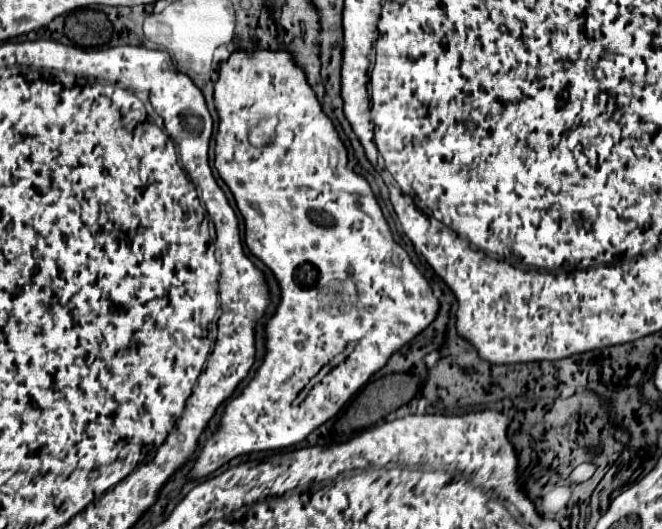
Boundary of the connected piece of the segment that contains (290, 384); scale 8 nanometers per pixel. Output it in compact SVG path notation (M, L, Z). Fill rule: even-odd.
M232 52L228 60L220 62L220 76L214 86L214 104L220 118L214 146L214 166L236 198L236 206L246 226L244 242L248 250L272 270L280 286L280 304L266 322L266 354L260 368L240 396L226 404L220 426L204 442L190 466L190 480L212 474L236 456L286 448L302 442L312 430L334 418L342 406L378 370L382 370L382 366L386 366L394 352L434 322L440 310L440 302L434 296L430 282L412 264L406 250L394 242L370 184L348 168L348 150L342 144L332 120L322 112L304 70L294 62L290 52ZM264 116L278 118L276 138L272 146L254 148L248 142L248 130ZM338 354L344 354L342 362L332 366L320 384L316 384L308 396L298 402L306 384Z

